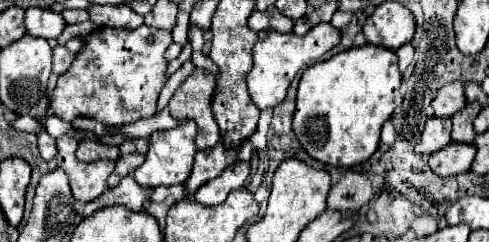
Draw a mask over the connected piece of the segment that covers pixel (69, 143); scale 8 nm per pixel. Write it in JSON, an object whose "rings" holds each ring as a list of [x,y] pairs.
{"rings":[[[59,137],[57,147],[57,167],[61,167],[69,175],[73,197],[79,201],[93,201],[97,199],[105,187],[107,177],[115,169],[115,161],[93,161],[93,163],[81,163],[75,152],[78,141],[73,137]]]}

